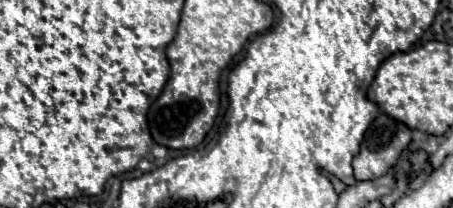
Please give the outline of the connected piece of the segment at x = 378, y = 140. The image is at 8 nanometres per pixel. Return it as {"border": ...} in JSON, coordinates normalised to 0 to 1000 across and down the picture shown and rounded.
{"border":[[[839,543],[804,639],[795,726],[777,774],[786,870],[817,870],[852,841],[901,707],[905,639],[896,601]]]}

